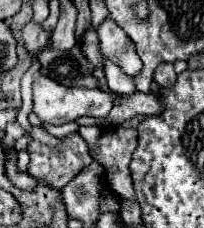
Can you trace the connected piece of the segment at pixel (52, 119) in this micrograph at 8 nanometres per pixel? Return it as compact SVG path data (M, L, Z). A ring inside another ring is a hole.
M39 75L33 83L33 113L43 121L51 125L63 125L71 123L83 115L89 117L107 117L113 107L113 93L105 93L101 89L77 89L77 87L65 87L45 75Z

